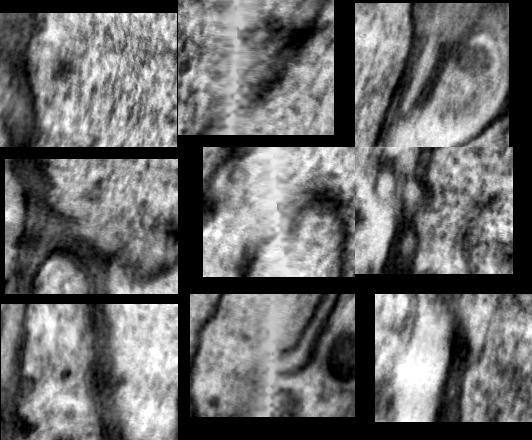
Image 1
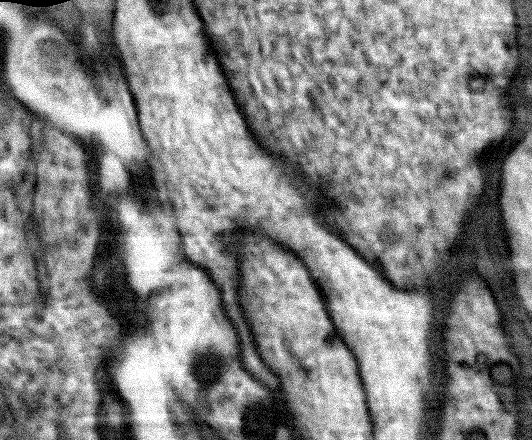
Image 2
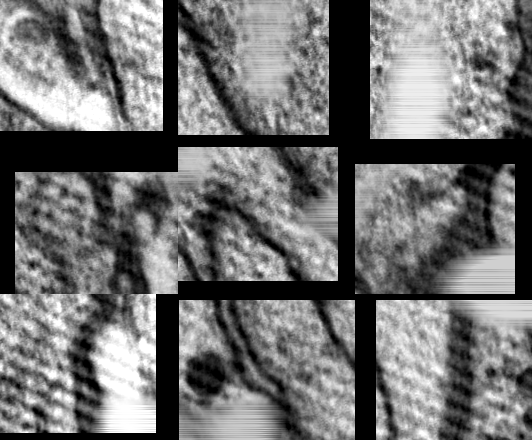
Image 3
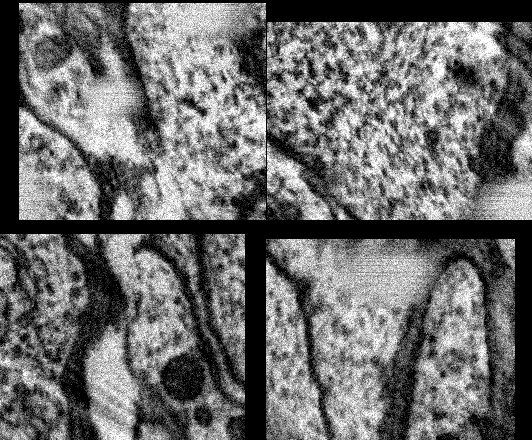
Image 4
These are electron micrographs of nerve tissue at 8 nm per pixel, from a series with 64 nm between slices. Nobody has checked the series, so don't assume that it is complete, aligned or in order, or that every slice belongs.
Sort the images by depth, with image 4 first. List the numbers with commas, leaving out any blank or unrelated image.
4, 1, 3, 2

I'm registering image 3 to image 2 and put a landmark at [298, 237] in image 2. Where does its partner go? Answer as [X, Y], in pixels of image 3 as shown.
[275, 225]

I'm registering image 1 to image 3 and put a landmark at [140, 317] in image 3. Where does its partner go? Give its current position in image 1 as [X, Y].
[400, 310]

